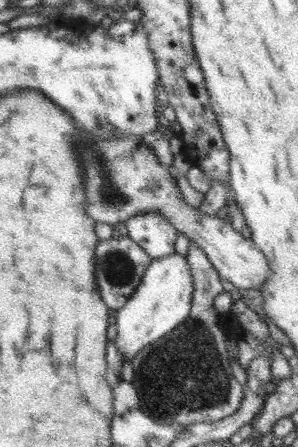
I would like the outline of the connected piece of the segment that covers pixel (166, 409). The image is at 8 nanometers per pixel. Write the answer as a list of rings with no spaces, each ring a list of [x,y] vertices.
[[[190,241],[185,258],[193,278],[190,313],[174,330],[134,356],[131,384],[139,397],[136,405],[144,415],[172,425],[187,426],[229,418],[238,411],[246,391],[232,375],[224,330],[216,326],[212,301],[224,292],[223,280],[197,243]]]

